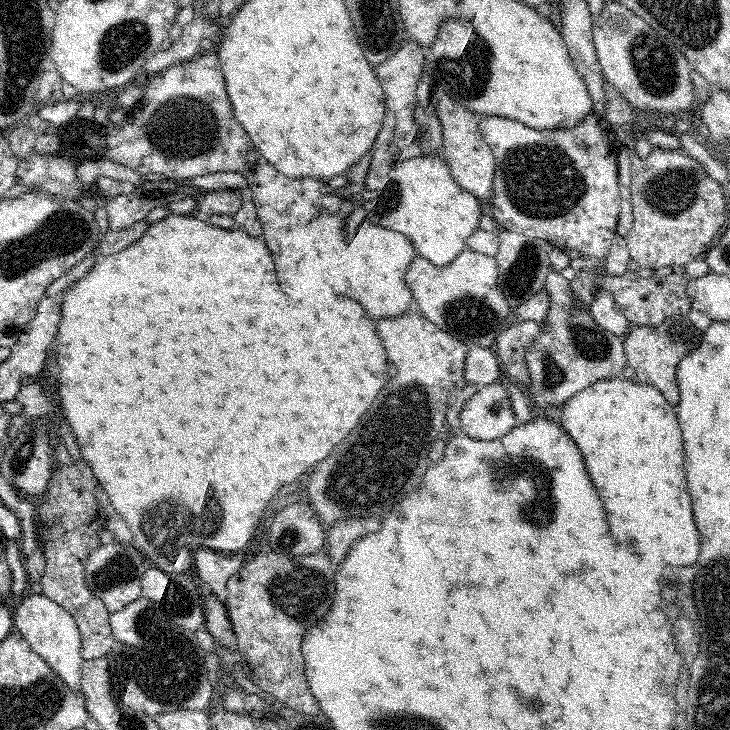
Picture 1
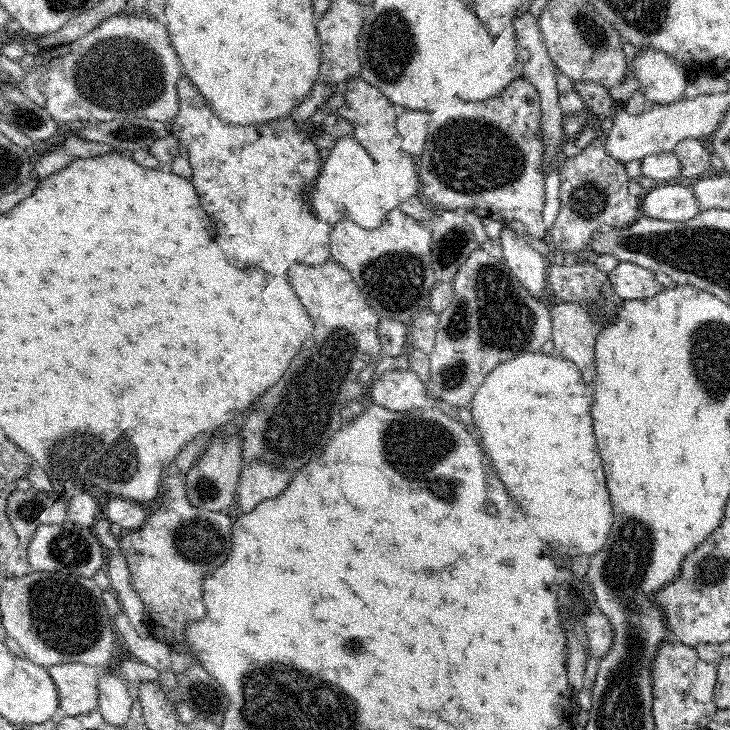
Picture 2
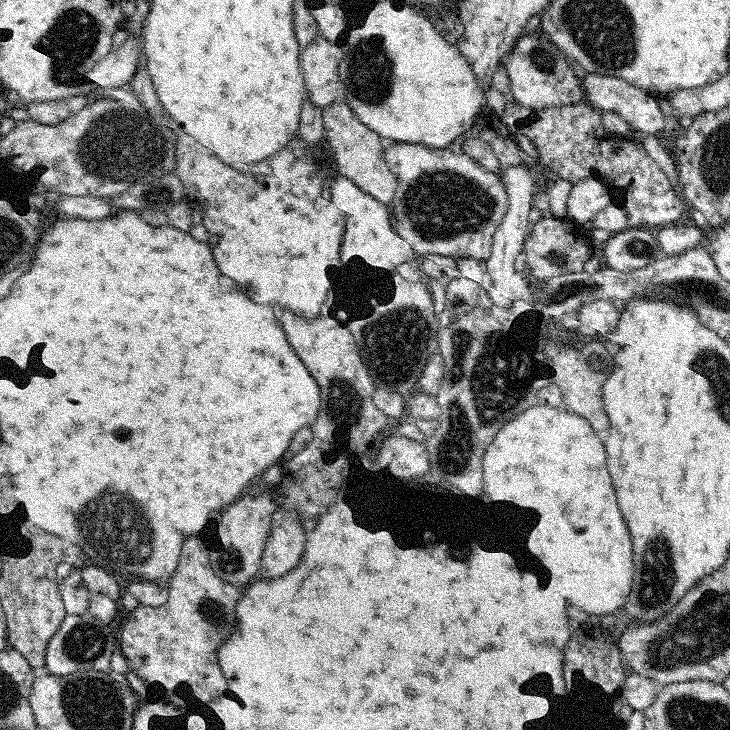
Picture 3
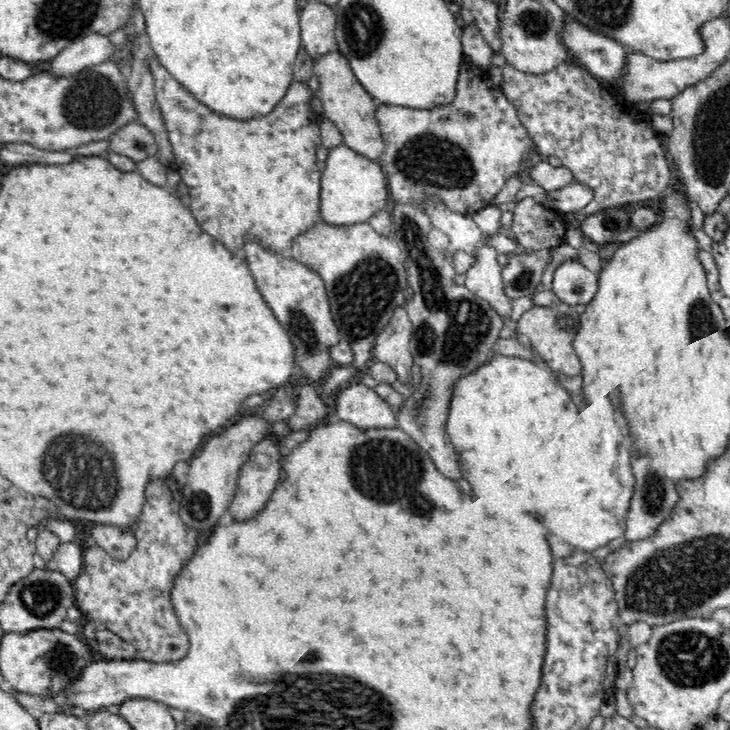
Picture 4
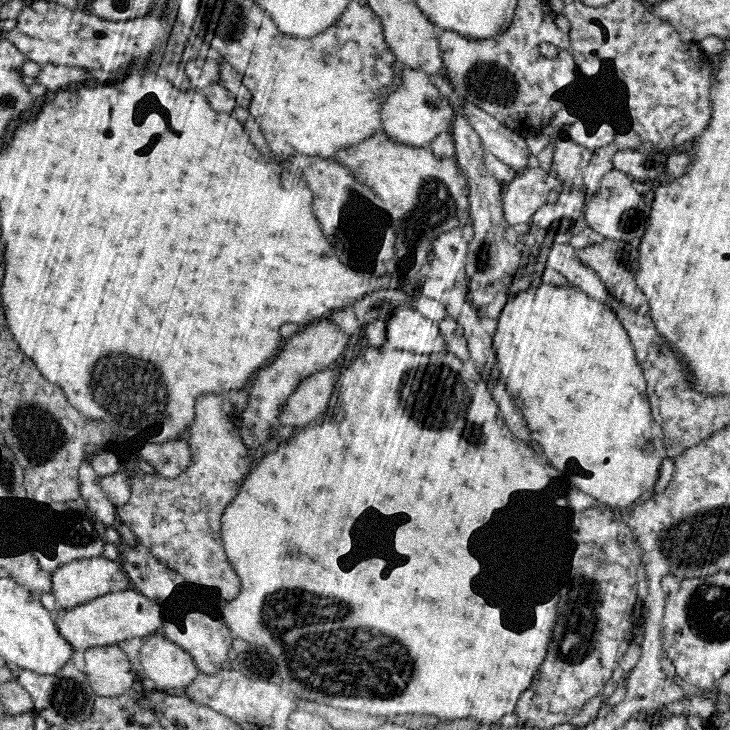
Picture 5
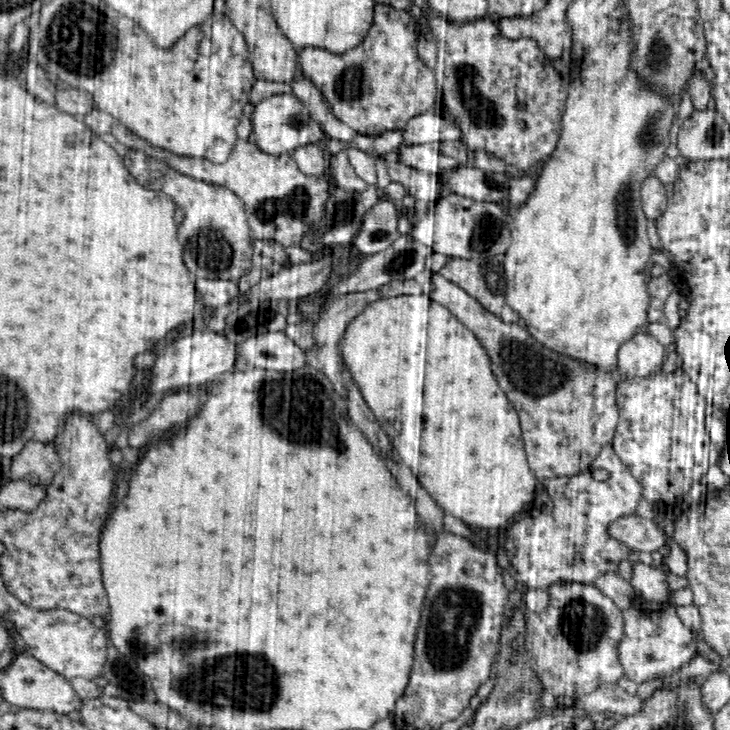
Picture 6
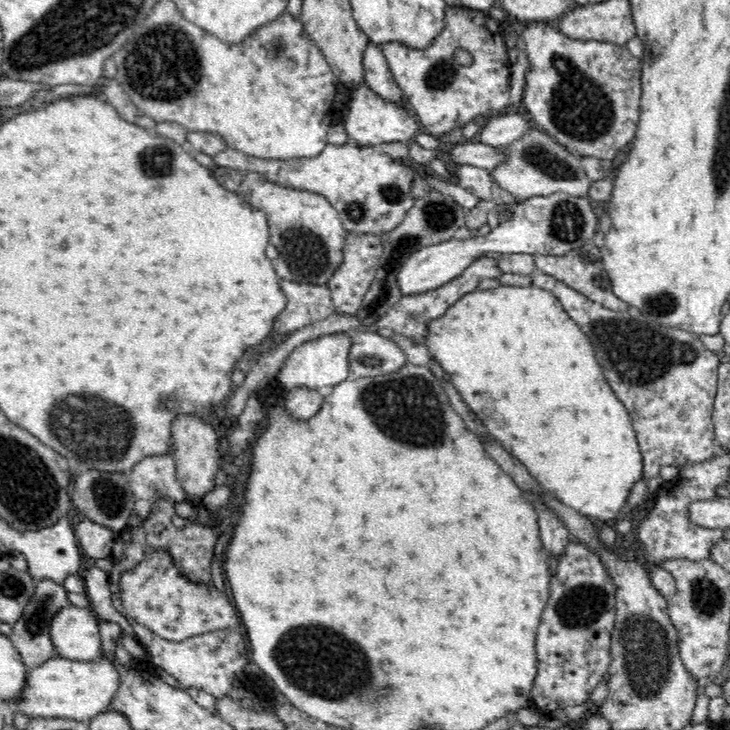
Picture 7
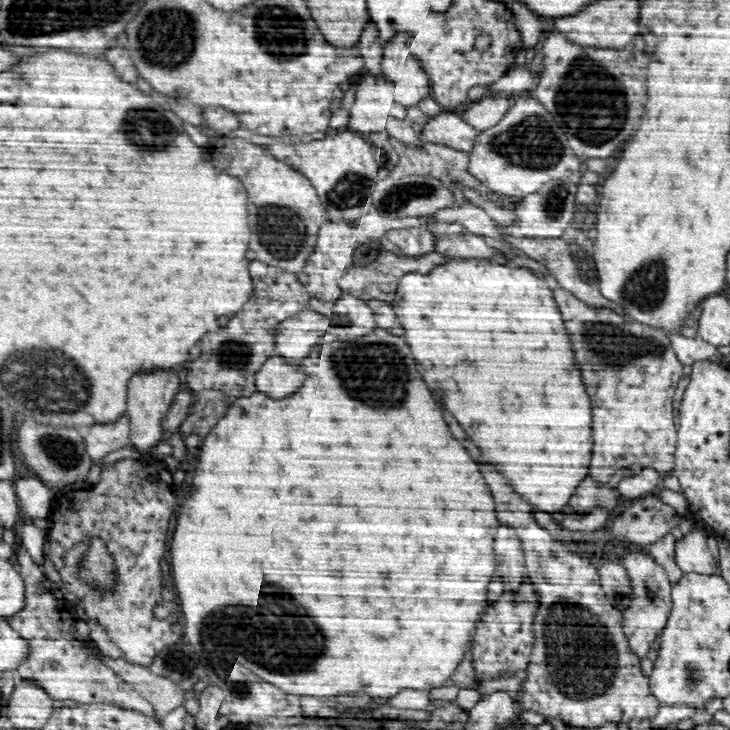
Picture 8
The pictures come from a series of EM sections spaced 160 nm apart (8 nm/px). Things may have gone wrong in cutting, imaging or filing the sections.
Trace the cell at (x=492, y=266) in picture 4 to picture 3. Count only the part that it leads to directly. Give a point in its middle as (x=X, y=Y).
(x=511, y=288)

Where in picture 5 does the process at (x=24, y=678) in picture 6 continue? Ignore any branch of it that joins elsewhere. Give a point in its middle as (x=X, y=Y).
(x=167, y=664)

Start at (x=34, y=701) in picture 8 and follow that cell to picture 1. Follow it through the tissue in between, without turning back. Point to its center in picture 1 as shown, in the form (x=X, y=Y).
(x=189, y=729)

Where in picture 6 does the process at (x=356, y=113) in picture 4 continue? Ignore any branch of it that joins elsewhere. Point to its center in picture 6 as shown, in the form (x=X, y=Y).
(x=273, y=56)

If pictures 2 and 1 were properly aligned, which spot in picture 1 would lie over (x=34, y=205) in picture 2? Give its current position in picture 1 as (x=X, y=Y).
(x=94, y=256)

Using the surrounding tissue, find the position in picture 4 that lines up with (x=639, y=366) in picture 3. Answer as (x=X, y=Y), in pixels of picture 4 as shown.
(x=620, y=336)

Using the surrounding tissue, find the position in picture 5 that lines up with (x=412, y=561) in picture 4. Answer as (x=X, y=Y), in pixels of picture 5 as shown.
(x=448, y=525)

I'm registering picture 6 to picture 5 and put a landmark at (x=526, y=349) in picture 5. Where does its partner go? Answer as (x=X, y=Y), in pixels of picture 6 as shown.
(x=403, y=378)

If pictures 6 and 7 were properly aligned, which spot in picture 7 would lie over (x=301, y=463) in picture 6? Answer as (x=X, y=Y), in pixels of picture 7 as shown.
(x=428, y=477)

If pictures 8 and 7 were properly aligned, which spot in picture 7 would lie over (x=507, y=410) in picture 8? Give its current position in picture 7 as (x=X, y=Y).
(x=529, y=415)

